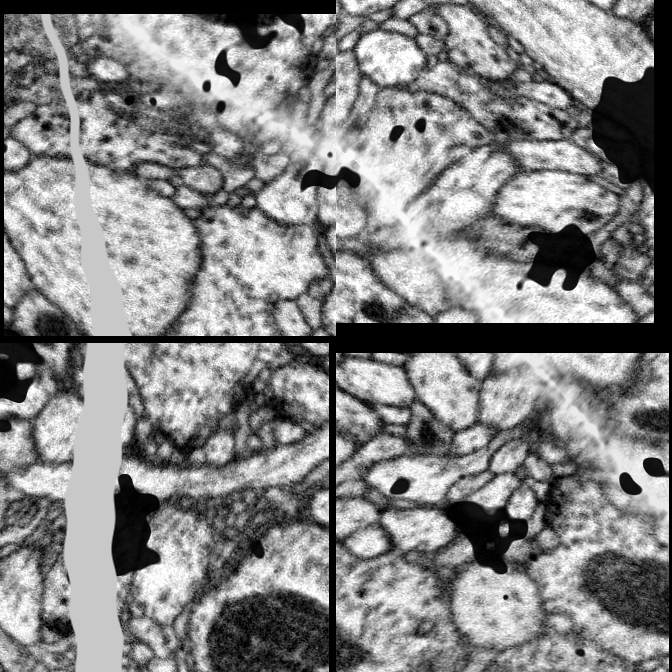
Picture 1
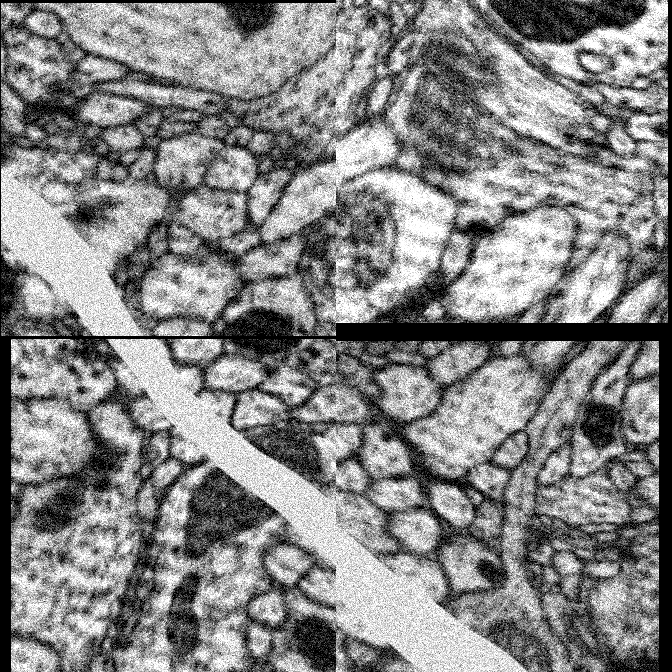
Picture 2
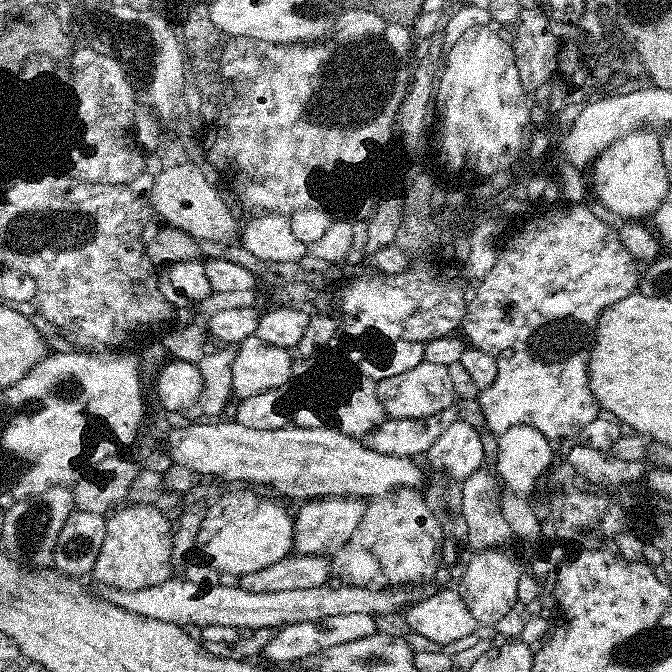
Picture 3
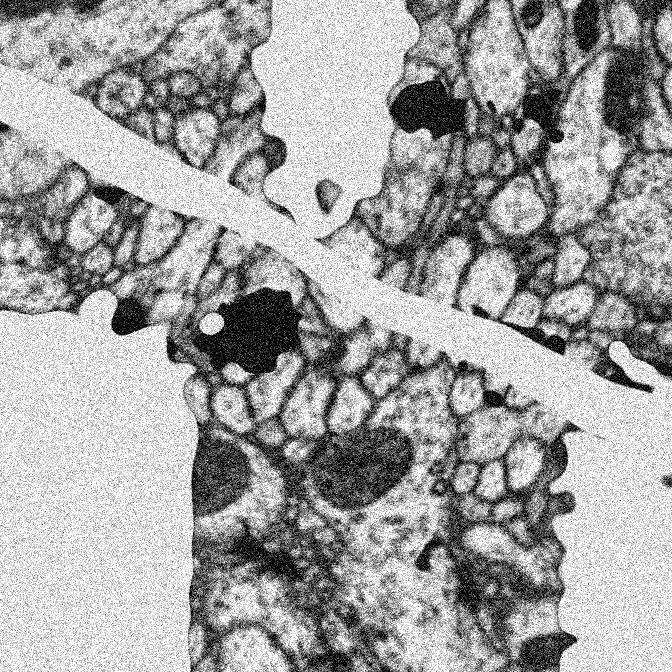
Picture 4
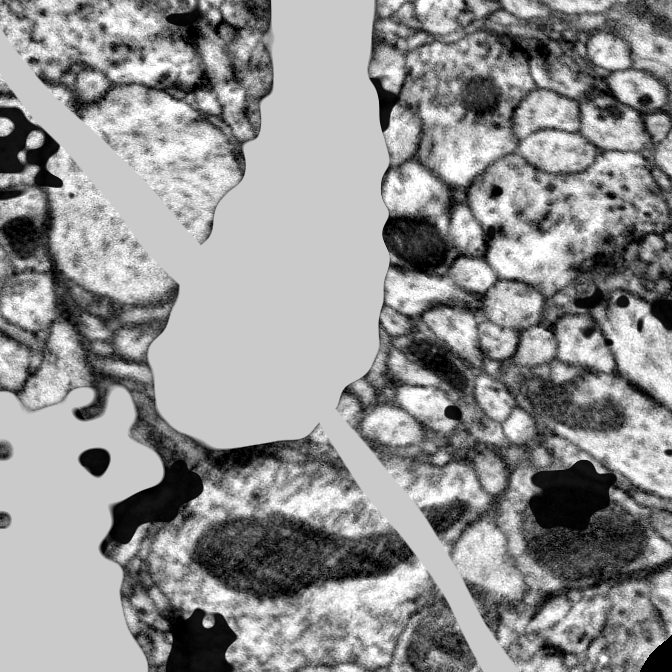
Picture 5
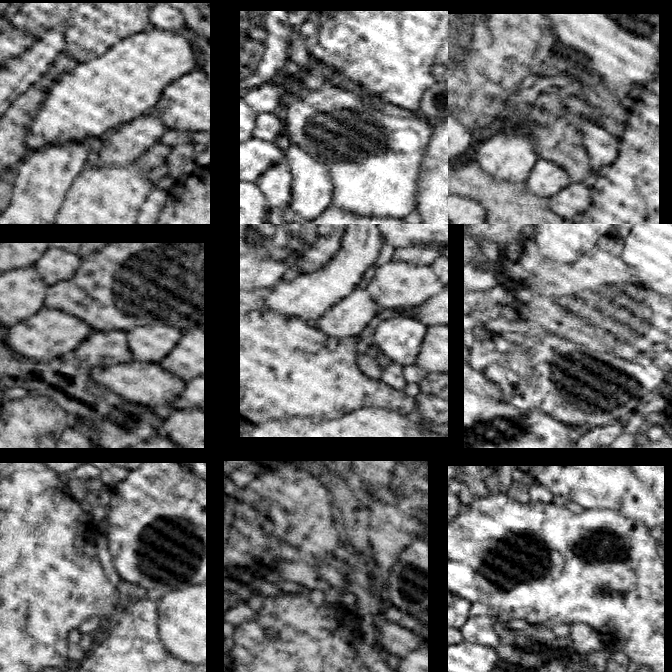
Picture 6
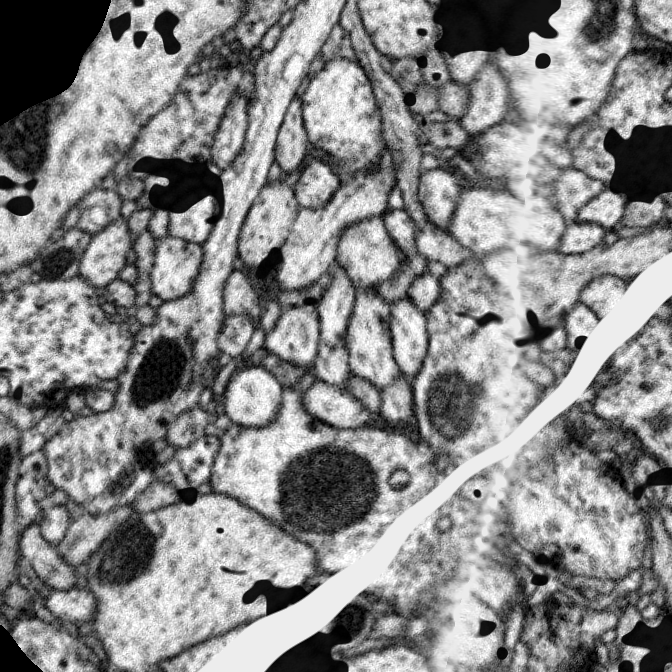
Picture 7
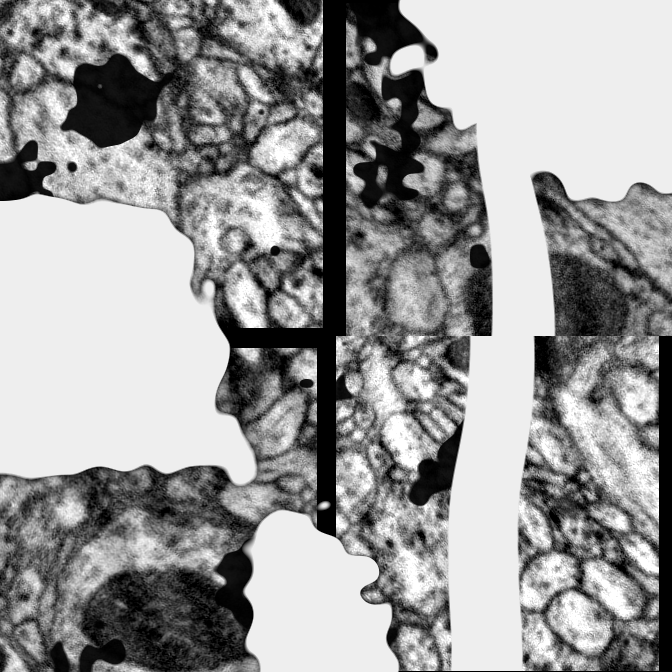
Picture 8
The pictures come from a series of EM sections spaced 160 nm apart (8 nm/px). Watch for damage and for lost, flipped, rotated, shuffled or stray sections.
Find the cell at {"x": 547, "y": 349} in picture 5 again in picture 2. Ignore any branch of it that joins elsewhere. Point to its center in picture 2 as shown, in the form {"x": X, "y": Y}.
{"x": 392, "y": 495}

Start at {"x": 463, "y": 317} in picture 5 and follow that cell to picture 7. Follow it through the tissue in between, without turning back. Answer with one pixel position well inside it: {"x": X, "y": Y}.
{"x": 368, "y": 251}

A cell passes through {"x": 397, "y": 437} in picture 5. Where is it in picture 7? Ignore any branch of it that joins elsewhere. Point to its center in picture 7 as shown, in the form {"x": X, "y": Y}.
{"x": 583, "y": 323}

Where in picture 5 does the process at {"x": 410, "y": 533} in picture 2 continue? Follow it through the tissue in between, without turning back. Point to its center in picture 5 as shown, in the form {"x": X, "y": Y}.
{"x": 492, "y": 398}

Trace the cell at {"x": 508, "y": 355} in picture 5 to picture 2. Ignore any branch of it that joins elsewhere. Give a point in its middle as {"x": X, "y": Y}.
{"x": 351, "y": 476}

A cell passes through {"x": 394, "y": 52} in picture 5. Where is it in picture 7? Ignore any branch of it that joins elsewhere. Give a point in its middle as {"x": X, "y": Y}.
{"x": 178, "y": 264}

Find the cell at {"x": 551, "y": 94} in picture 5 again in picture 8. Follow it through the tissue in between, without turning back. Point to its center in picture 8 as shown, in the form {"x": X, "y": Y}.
{"x": 543, "y": 580}

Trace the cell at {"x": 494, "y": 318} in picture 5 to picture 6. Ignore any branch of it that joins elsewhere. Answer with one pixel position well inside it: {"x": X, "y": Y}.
{"x": 16, "y": 294}

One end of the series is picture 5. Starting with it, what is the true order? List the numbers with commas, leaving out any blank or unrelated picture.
5, 8, 1, 3, 7, 4, 6, 2

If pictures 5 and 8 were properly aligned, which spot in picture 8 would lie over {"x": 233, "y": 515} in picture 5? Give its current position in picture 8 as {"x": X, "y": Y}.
{"x": 147, "y": 573}

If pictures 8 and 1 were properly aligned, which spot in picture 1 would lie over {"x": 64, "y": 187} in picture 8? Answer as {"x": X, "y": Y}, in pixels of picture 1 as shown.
{"x": 69, "y": 264}

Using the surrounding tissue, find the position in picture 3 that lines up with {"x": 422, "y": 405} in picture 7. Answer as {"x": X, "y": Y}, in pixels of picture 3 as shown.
{"x": 447, "y": 327}

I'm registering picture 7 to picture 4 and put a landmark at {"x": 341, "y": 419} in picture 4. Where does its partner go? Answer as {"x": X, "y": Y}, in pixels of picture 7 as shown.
{"x": 410, "y": 365}

